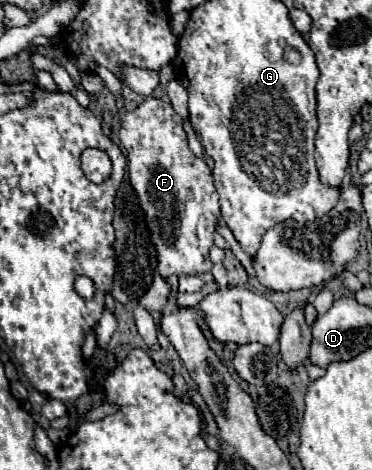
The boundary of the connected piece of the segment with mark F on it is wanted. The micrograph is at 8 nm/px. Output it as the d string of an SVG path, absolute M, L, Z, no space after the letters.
M148 96L144 100L144 104L140 104L136 110L132 112L122 112L120 114L122 118L122 128L120 128L120 144L124 146L126 150L126 156L128 156L128 170L130 170L130 182L134 184L134 190L138 192L138 202L142 204L142 210L146 212L146 222L150 224L150 234L152 234L152 240L154 240L154 246L158 248L158 274L162 278L168 278L168 276L182 276L182 274L204 274L204 272L210 272L212 270L212 262L210 262L210 248L214 244L214 226L216 222L220 220L220 204L218 204L218 192L214 188L214 182L212 182L212 172L210 168L206 166L204 160L196 158L192 154L192 150L188 148L188 138L186 138L186 132L182 128L182 118L174 112L172 104L170 102L164 102L160 98L154 98L154 96Z

